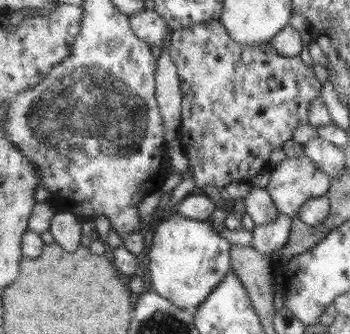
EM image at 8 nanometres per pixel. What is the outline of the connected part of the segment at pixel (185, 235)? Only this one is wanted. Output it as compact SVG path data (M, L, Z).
M169 212L167 220L156 226L148 257L151 291L165 297L192 317L197 307L231 270L231 244L224 240L207 220L188 219Z

